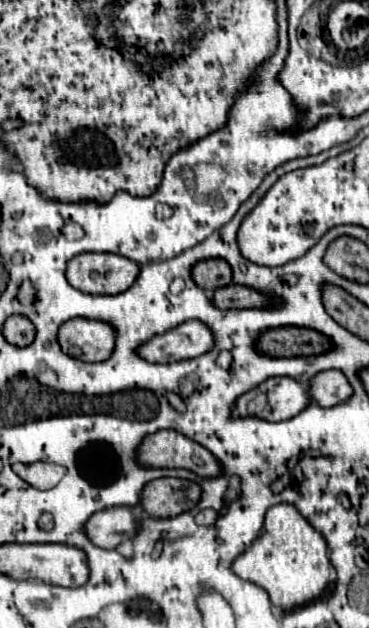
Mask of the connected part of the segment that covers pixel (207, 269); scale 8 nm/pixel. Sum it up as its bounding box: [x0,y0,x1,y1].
[192,259,232,291]

